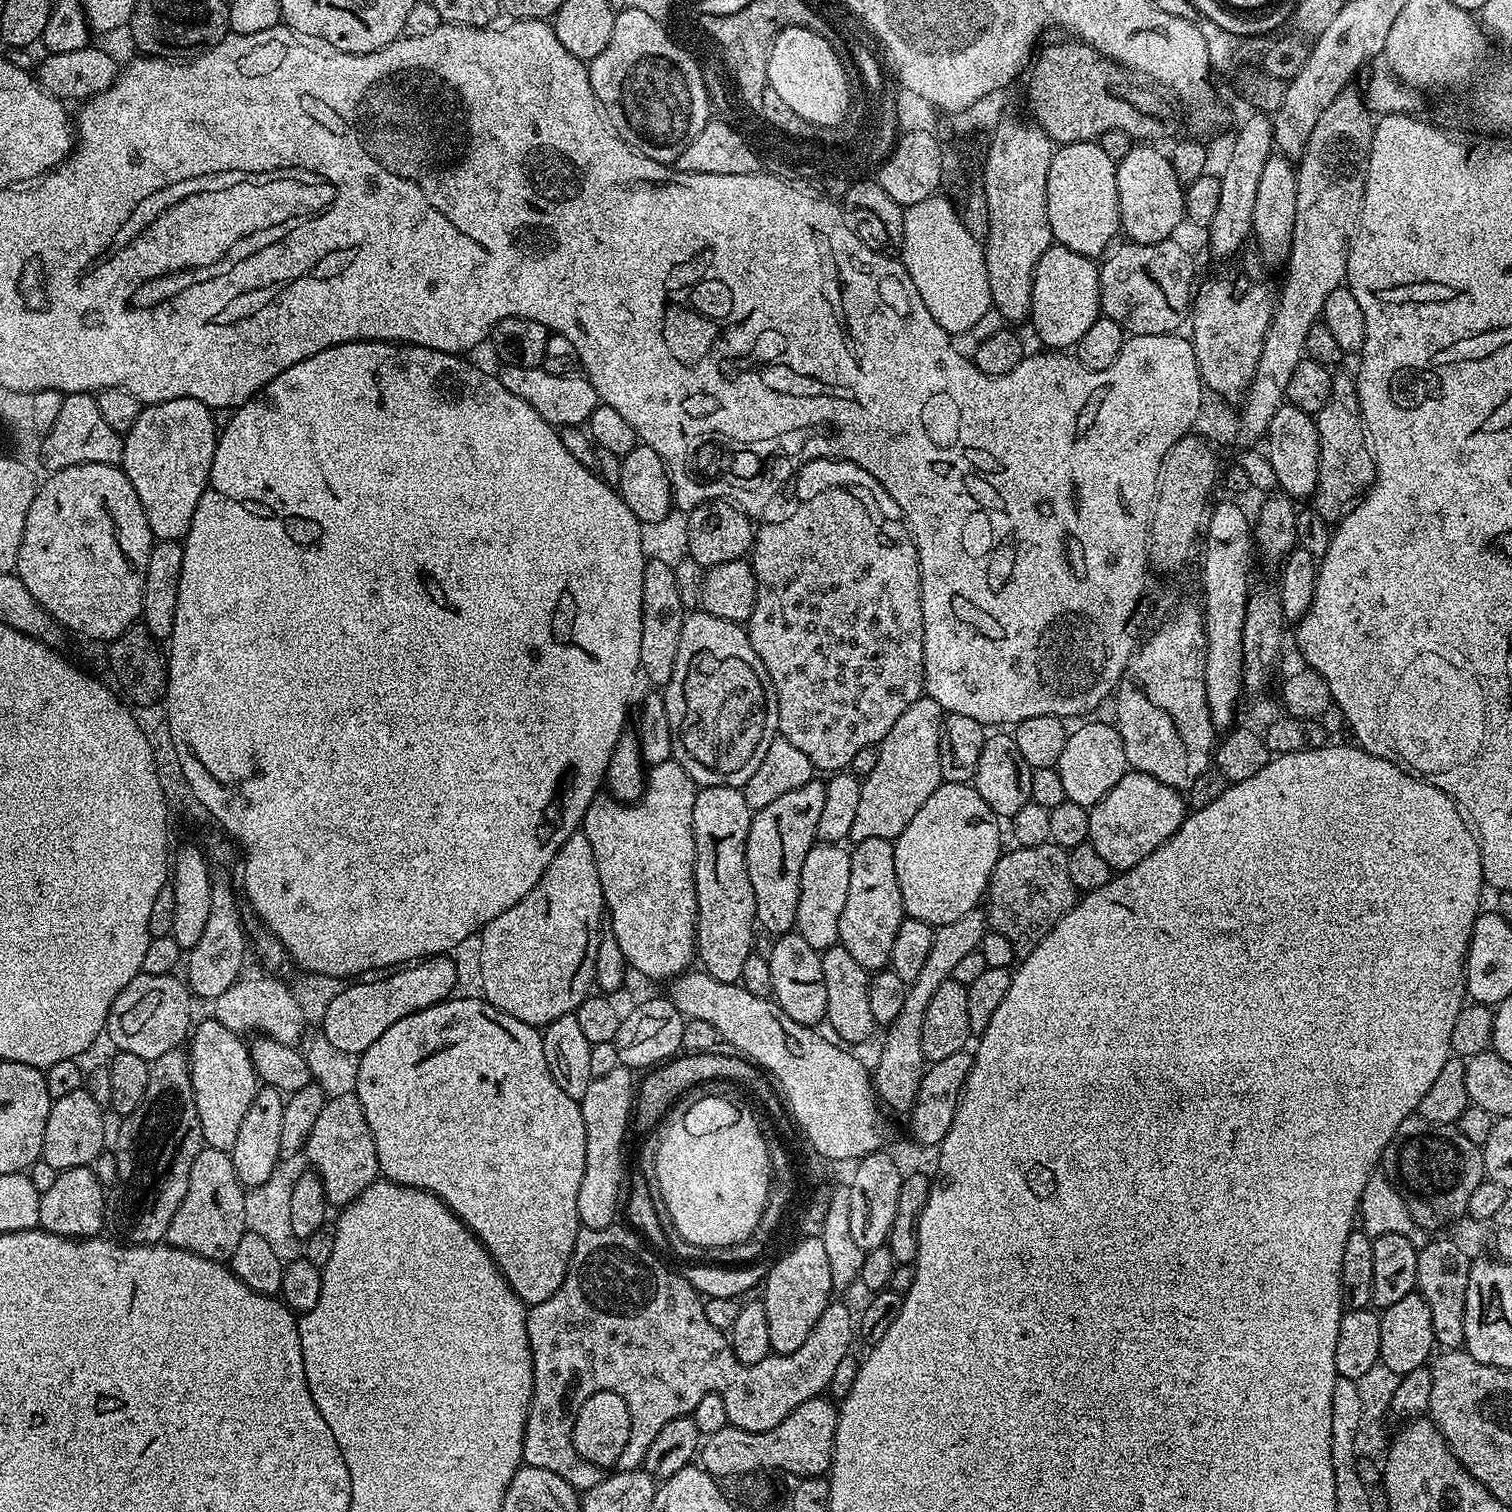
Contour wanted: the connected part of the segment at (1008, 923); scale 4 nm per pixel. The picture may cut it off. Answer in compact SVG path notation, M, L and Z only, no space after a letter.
M1057 844L1022 848L1013 847L1011 860L1008 854L1001 855L988 880L986 911L991 931L1003 934L1014 946L1017 958L1029 956L1050 934L1052 927L1076 905L1078 893L1070 882L1068 853Z

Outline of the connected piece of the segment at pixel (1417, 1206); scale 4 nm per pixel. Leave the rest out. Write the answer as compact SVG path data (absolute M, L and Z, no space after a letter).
M1419 1114L1405 1118L1402 1126L1398 1126L1394 1138L1390 1138L1384 1151L1382 1172L1400 1192L1410 1214L1416 1220L1417 1229L1420 1230L1444 1228L1447 1224L1454 1223L1459 1216L1463 1217L1468 1211L1470 1193L1486 1178L1481 1145L1470 1142L1470 1138L1462 1138L1462 1134L1454 1126L1431 1124L1423 1120Z

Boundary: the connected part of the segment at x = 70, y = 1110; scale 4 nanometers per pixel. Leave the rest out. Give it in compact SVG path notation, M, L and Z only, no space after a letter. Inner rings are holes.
M87 1087L74 1090L74 1094L66 1094L66 1098L52 1101L52 1109L46 1118L46 1134L42 1134L41 1157L50 1162L57 1172L64 1172L67 1168L89 1167L106 1148L104 1112L101 1104L90 1098Z

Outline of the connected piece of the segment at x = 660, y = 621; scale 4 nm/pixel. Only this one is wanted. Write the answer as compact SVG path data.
M649 559L642 574L640 670L643 679L648 679L652 686L666 686L674 674L674 658L678 658L678 638L682 634L685 615L686 609L682 606L682 597L678 594L678 582L674 582L674 570L662 561Z

